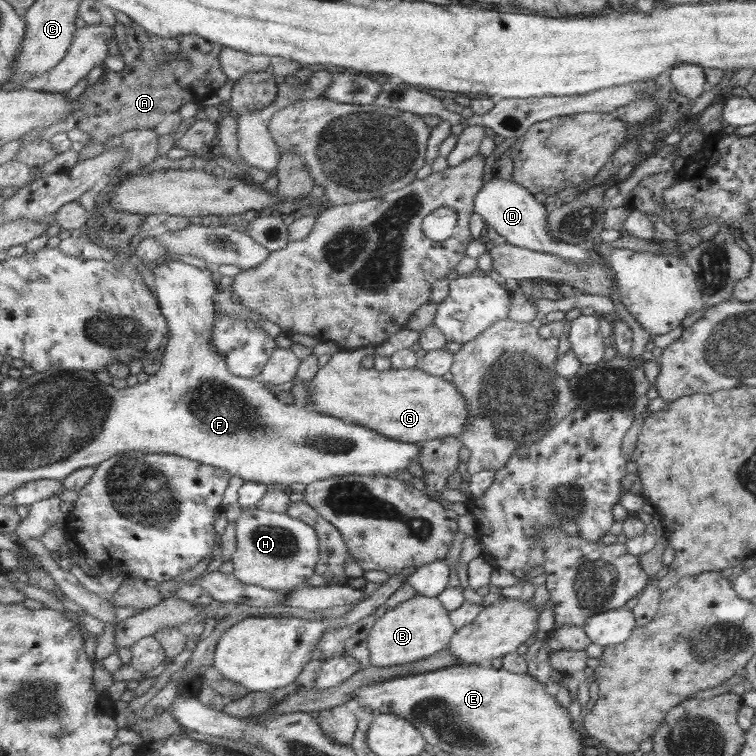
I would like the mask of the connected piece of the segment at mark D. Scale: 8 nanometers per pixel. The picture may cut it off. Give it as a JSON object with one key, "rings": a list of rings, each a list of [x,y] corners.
{"rings":[[[489,178],[479,188],[473,202],[474,214],[477,214],[488,228],[492,228],[507,243],[537,252],[557,255],[561,259],[573,261],[573,263],[581,263],[581,261],[585,261],[585,259],[589,259],[593,255],[593,253],[581,250],[575,244],[567,244],[567,242],[552,238],[545,229],[546,212],[543,204],[539,204],[527,189],[509,179]]]}

